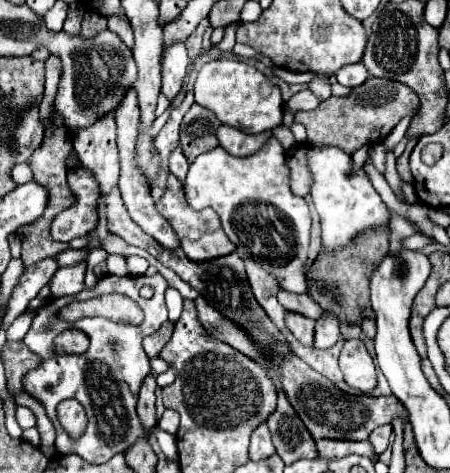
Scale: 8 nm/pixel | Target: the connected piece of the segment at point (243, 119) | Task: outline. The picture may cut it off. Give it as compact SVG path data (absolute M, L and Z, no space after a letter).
M217 59L205 63L195 79L193 93L195 101L201 107L213 111L223 125L231 125L253 135L281 125L283 99L279 87L247 63L235 59Z

